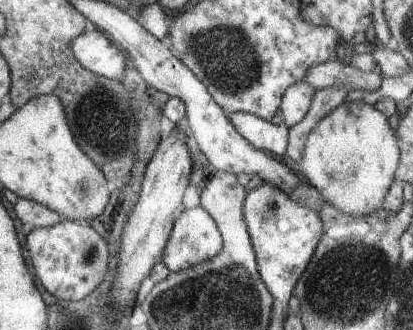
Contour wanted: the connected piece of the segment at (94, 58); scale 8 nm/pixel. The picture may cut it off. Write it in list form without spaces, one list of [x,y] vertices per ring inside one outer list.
[[[84,31],[70,42],[78,63],[94,75],[120,82],[125,77],[125,57],[101,31]]]

